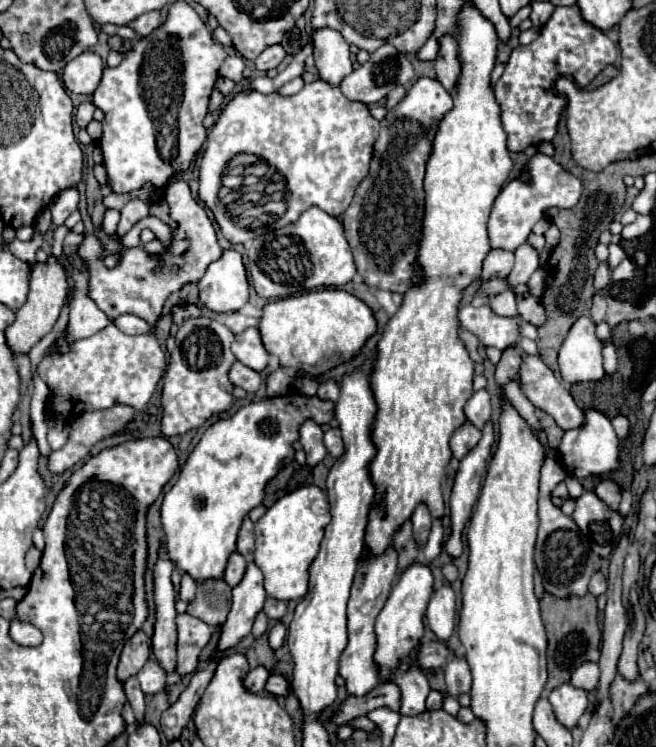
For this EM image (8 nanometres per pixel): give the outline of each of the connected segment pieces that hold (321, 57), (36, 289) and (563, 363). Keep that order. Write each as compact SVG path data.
M324 27L314 31L312 45L314 45L316 67L324 81L338 85L346 75L352 73L348 43L336 29Z
M48 255L46 263L34 263L32 265L32 277L30 277L30 289L26 303L16 311L16 321L6 329L8 345L14 353L28 353L32 345L36 345L46 333L52 331L54 323L60 317L60 311L64 307L68 293L68 275L62 259Z
M580 317L568 337L564 339L558 355L560 375L572 385L580 381L600 381L602 369L602 347L596 339L596 325L590 317Z

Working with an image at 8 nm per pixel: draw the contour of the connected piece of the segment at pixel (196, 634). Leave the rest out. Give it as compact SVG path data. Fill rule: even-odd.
M180 613L176 617L176 623L178 623L178 673L180 675L194 673L198 665L198 655L210 641L212 629L204 621L188 613Z

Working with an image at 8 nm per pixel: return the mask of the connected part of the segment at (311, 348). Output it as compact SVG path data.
M318 289L266 303L258 329L266 351L276 355L282 367L294 367L318 377L354 357L366 339L376 333L376 319L358 297L342 289Z

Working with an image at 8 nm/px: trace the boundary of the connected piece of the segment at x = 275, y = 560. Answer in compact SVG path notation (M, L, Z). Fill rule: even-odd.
M300 487L278 499L254 525L254 563L264 575L266 595L280 601L302 599L308 593L308 567L320 551L324 529L330 523L328 497L318 487Z

